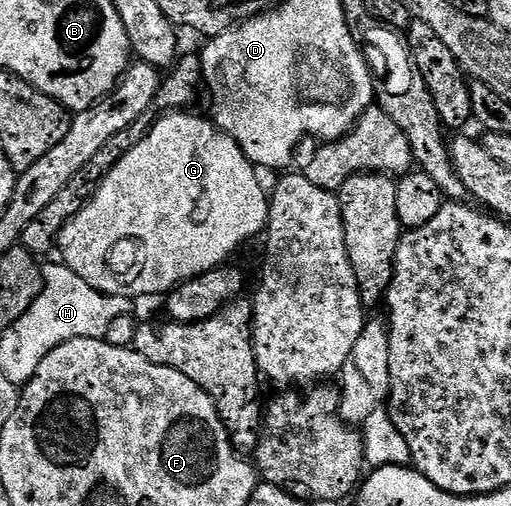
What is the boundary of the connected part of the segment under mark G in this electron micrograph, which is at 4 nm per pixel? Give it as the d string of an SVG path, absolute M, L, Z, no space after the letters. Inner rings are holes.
M193 112L160 115L147 136L105 174L92 198L59 232L55 246L58 251L61 249L60 261L87 280L91 288L130 300L144 294L168 295L181 283L226 265L244 242L266 229L270 195L257 179L258 167L247 160L237 141L216 122L189 113ZM127 246L131 248L122 268L117 258Z

